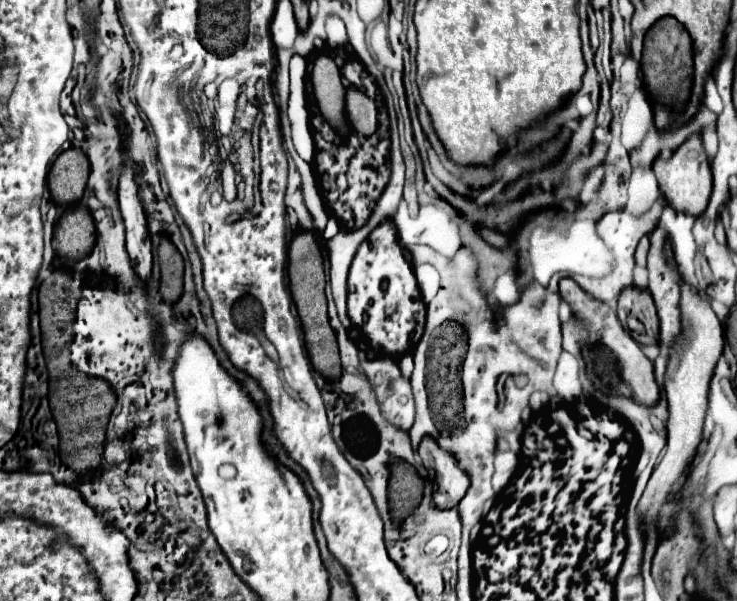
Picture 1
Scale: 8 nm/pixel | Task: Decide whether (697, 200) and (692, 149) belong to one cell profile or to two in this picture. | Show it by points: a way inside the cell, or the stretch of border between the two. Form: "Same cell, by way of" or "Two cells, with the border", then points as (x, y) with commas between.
Same cell, by way of (692, 175)

